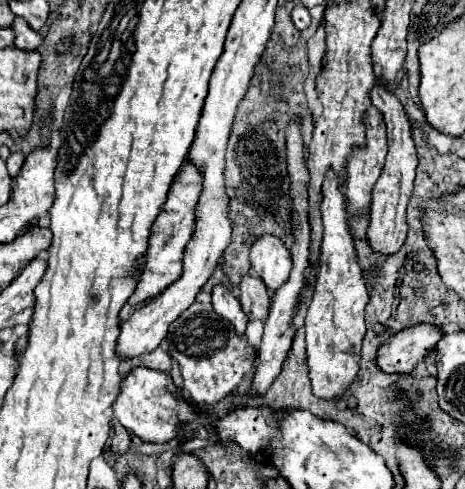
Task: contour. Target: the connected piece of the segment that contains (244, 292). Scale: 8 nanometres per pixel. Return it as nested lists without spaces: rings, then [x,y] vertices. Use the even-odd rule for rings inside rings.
[[[243,276],[239,284],[239,300],[249,320],[261,320],[261,322],[267,320],[267,312],[271,308],[271,296],[259,278]]]

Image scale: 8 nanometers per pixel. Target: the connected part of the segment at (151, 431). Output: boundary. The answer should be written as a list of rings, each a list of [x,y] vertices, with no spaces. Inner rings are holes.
[[[133,368],[129,372],[129,376],[123,380],[121,384],[121,394],[119,398],[115,400],[113,404],[113,412],[115,412],[115,418],[133,434],[137,434],[143,442],[169,442],[177,436],[187,436],[191,432],[197,432],[197,426],[199,424],[207,424],[207,418],[205,414],[197,414],[197,410],[183,398],[181,394],[181,388],[173,386],[173,380],[171,376],[159,372],[159,370],[153,370],[153,368]]]

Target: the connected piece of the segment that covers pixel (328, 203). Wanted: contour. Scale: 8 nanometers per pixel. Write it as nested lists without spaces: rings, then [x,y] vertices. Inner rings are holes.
[[[327,172],[323,182],[321,216],[325,232],[323,232],[315,292],[309,302],[305,318],[307,364],[315,396],[323,400],[337,400],[347,392],[347,388],[351,388],[351,382],[357,380],[361,342],[365,336],[363,312],[365,304],[369,302],[369,294],[361,268],[355,258],[355,246],[347,224],[349,214],[345,212],[341,184],[333,172]]]

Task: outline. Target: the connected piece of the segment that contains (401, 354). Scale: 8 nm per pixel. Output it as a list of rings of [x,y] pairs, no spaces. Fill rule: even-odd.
[[[415,324],[397,332],[389,338],[377,352],[377,364],[383,372],[403,372],[409,374],[423,362],[429,354],[435,354],[435,344],[443,336],[441,326],[435,324]]]

